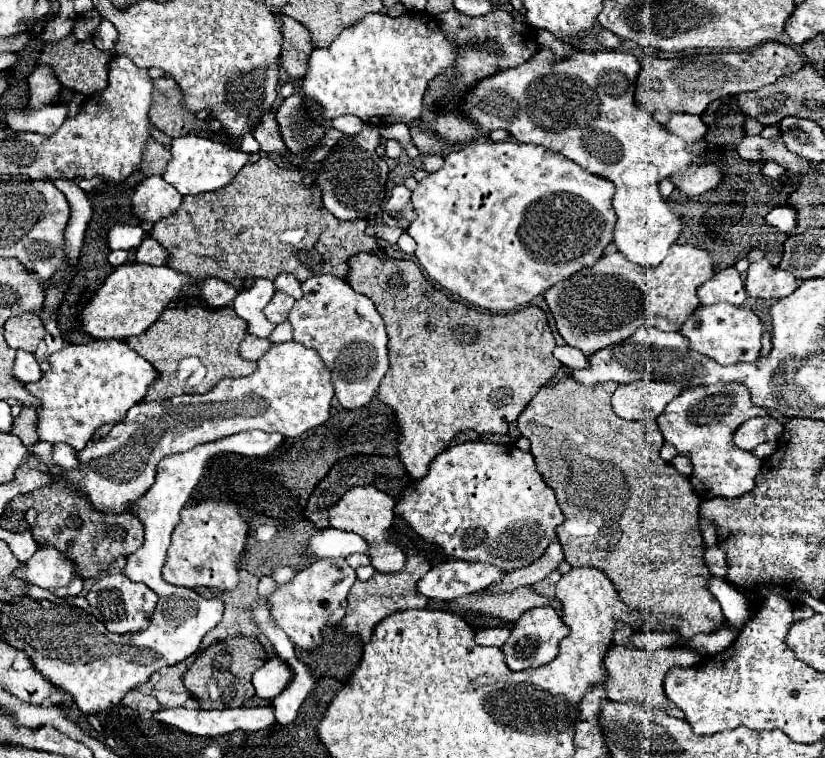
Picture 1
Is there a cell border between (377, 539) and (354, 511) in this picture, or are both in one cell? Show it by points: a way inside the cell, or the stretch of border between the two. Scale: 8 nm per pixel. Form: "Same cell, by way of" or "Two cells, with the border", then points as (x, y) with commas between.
Same cell, by way of (374, 531)

